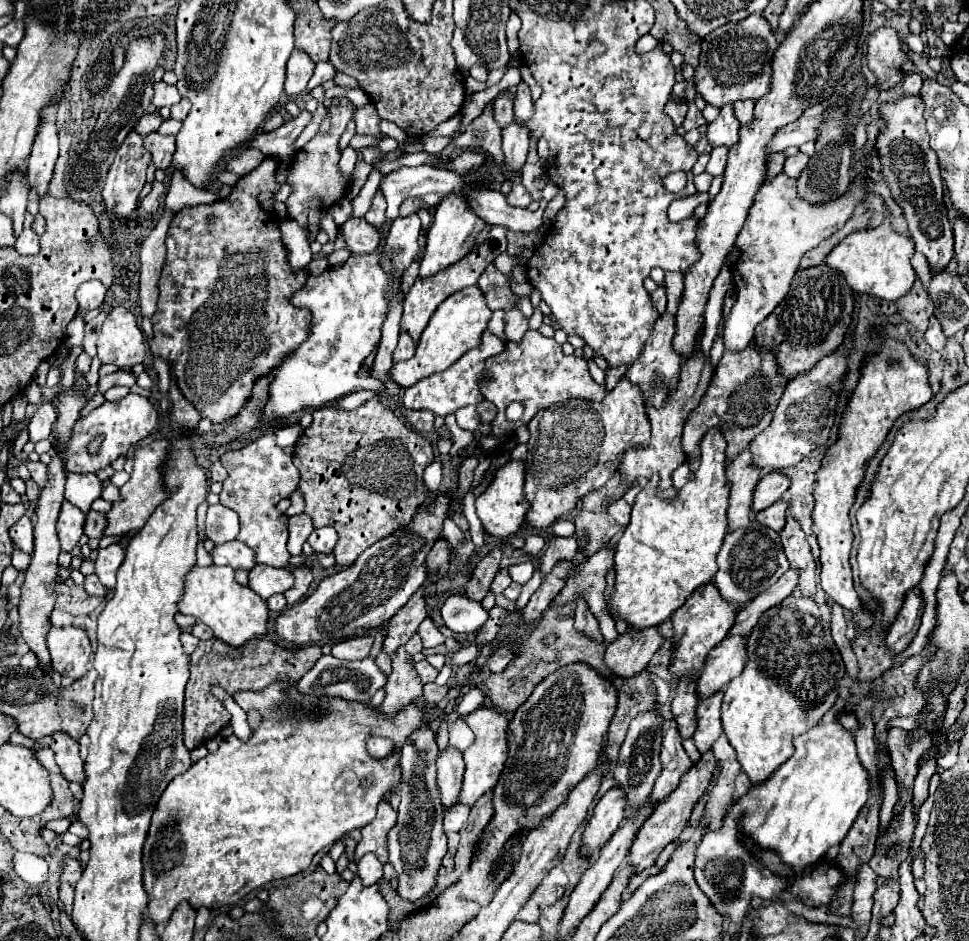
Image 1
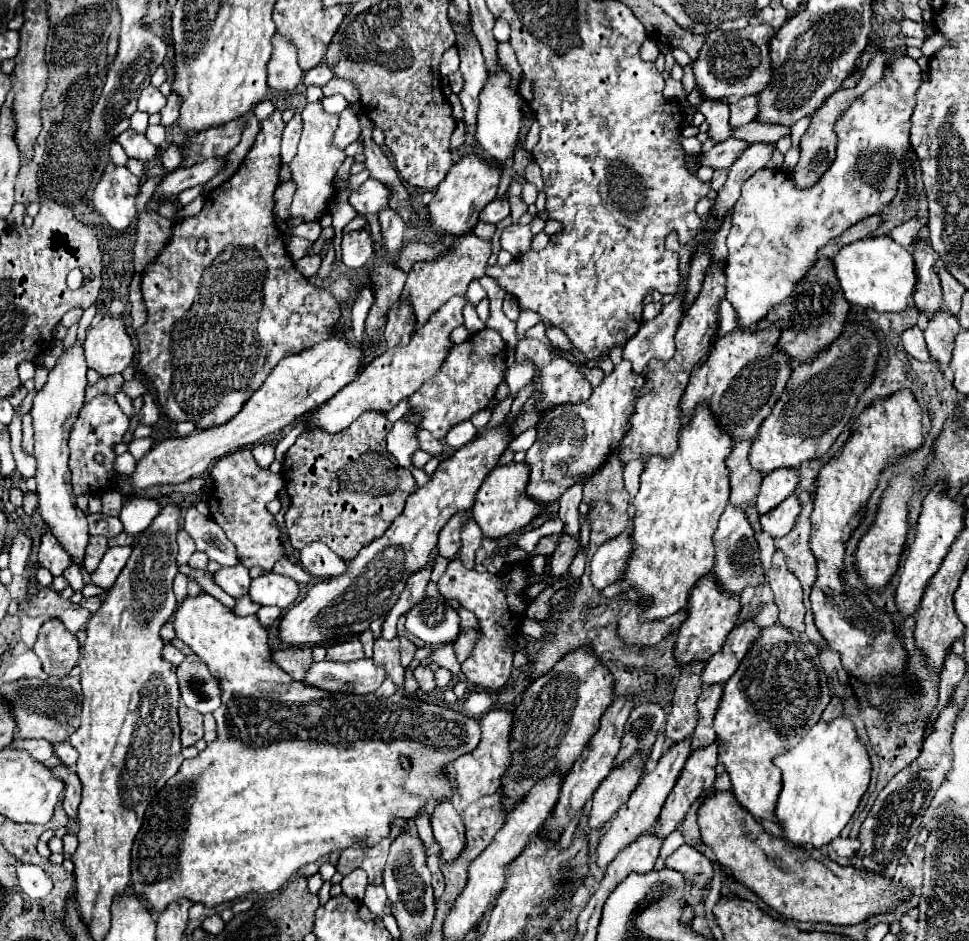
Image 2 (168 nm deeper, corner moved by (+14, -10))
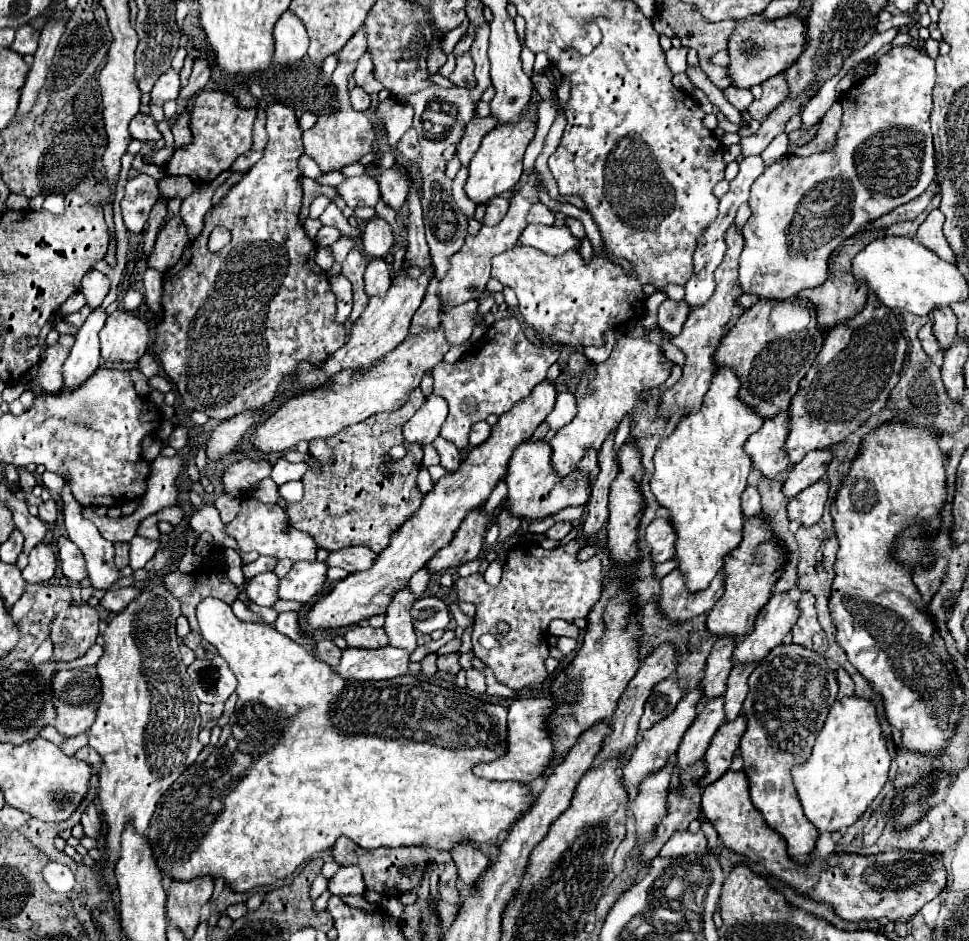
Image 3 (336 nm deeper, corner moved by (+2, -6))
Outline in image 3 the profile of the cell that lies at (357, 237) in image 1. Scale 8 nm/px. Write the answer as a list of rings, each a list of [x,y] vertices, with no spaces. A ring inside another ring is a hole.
[[[374,216],[372,220],[368,220],[364,234],[362,234],[362,248],[368,256],[386,256],[388,250],[394,244],[394,234],[392,234],[392,226]]]

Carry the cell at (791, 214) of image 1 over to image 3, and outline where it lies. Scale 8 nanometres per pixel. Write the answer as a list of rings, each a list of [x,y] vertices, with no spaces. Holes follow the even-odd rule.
[[[894,46],[882,54],[870,76],[858,80],[838,100],[844,108],[836,144],[828,152],[808,158],[792,156],[770,164],[752,184],[752,216],[742,228],[744,250],[740,256],[740,284],[748,294],[786,300],[806,288],[816,288],[828,278],[828,258],[840,242],[894,208],[920,196],[936,176],[936,160],[930,132],[934,62],[922,48]]]

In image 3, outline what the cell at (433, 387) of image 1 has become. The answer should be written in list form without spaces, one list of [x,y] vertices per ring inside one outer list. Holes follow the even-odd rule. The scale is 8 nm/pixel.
[[[506,318],[506,320],[500,320],[500,322],[492,324],[488,328],[488,334],[484,334],[476,344],[472,344],[472,348],[462,356],[462,360],[458,360],[456,364],[440,362],[432,370],[434,392],[442,394],[442,398],[446,398],[446,402],[450,406],[450,412],[448,412],[448,418],[442,426],[440,436],[444,440],[452,442],[458,450],[466,450],[468,448],[468,432],[470,432],[472,424],[476,424],[480,420],[486,420],[490,414],[500,416],[500,414],[508,412],[516,402],[524,400],[532,392],[532,388],[546,378],[548,368],[558,360],[558,356],[560,356],[558,350],[552,350],[548,346],[534,346],[524,336],[524,332],[520,328],[520,322],[516,318]]]

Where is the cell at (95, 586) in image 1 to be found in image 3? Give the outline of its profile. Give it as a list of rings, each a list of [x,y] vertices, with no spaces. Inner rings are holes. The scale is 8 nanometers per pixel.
[[[116,588],[116,590],[108,590],[104,594],[104,598],[100,600],[100,606],[110,610],[110,612],[122,612],[134,598],[138,598],[142,594],[142,588]]]

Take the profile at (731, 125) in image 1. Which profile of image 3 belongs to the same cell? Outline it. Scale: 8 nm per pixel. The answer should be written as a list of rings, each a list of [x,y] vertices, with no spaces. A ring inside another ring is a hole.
[[[736,86],[726,88],[726,90],[724,90],[724,96],[726,96],[726,100],[728,100],[732,106],[736,106],[738,110],[746,110],[746,108],[752,104],[752,100],[754,100],[754,96],[752,96],[750,90],[746,90],[746,88],[736,88]]]

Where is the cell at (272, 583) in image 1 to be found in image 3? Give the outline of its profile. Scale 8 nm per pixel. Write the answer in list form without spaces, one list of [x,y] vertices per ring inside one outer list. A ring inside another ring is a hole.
[[[294,562],[292,570],[280,580],[280,598],[282,600],[298,600],[308,604],[326,582],[328,564],[326,562]]]

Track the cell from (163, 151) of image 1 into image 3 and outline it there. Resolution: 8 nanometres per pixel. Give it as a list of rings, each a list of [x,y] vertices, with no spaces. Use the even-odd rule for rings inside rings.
[[[136,114],[130,122],[130,136],[136,140],[160,140],[162,134],[156,128],[156,122],[150,114]]]

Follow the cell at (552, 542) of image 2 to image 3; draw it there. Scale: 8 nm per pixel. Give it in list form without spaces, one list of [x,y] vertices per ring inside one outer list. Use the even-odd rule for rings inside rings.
[[[556,522],[556,524],[546,532],[546,536],[548,536],[548,538],[554,538],[554,540],[562,540],[562,538],[570,532],[570,528],[572,528],[572,522]]]

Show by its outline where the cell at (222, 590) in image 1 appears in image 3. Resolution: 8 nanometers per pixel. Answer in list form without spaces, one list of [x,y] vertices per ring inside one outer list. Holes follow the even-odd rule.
[[[204,598],[198,604],[196,616],[198,616],[202,638],[216,646],[218,654],[228,662],[230,670],[238,678],[238,688],[236,688],[238,704],[236,704],[234,716],[224,726],[218,744],[206,746],[200,752],[196,764],[192,764],[188,770],[184,770],[180,774],[180,778],[162,794],[162,798],[158,800],[156,810],[152,814],[150,828],[148,828],[146,836],[152,842],[154,856],[156,856],[160,870],[166,872],[170,878],[192,880],[192,878],[208,874],[212,878],[224,878],[226,884],[230,884],[236,892],[248,892],[256,886],[274,884],[278,880],[292,876],[294,870],[304,860],[312,858],[312,854],[316,854],[316,852],[330,848],[336,842],[336,838],[340,838],[340,836],[354,840],[360,848],[366,848],[366,850],[374,850],[380,846],[386,846],[386,848],[422,846],[422,848],[432,848],[438,852],[450,852],[454,846],[458,846],[462,842],[470,842],[478,848],[482,844],[496,846],[498,834],[502,830],[508,830],[536,802],[536,796],[532,796],[530,788],[522,782],[494,782],[494,780],[478,778],[472,772],[472,768],[476,764],[498,760],[508,752],[508,740],[506,740],[508,708],[504,704],[496,704],[496,702],[490,702],[484,698],[470,696],[460,688],[444,688],[430,680],[420,680],[412,674],[404,674],[404,676],[398,676],[392,680],[380,680],[380,682],[344,680],[328,664],[320,662],[316,656],[312,656],[312,652],[308,648],[302,648],[300,644],[282,636],[274,626],[242,622],[234,616],[232,608],[226,602],[220,602],[216,598]]]

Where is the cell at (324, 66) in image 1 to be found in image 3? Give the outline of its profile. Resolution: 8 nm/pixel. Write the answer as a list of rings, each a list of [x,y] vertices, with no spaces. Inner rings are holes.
[[[360,28],[360,30],[350,38],[350,42],[342,48],[342,52],[338,54],[338,58],[344,60],[344,62],[356,62],[356,60],[366,52],[366,46],[368,46],[368,42],[366,42],[366,30]]]

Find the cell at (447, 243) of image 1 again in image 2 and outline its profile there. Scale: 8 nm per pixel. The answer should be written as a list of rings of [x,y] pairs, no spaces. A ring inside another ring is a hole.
[[[470,154],[462,160],[458,160],[450,168],[448,176],[436,188],[432,202],[426,206],[430,230],[434,234],[440,234],[442,238],[470,234],[474,230],[474,226],[480,222],[480,212],[496,198],[498,182],[500,182],[500,170],[492,168],[490,160],[486,160],[484,156]]]

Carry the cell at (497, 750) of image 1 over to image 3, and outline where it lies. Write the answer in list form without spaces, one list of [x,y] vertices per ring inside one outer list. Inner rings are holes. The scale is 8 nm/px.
[[[548,698],[536,700],[514,700],[508,712],[508,754],[494,762],[486,762],[474,768],[474,774],[488,778],[488,780],[516,780],[522,784],[532,782],[534,778],[542,776],[546,768],[554,760],[554,748],[550,742],[550,732],[546,728],[546,720],[552,714],[554,702]],[[546,718],[546,720],[544,720]]]

